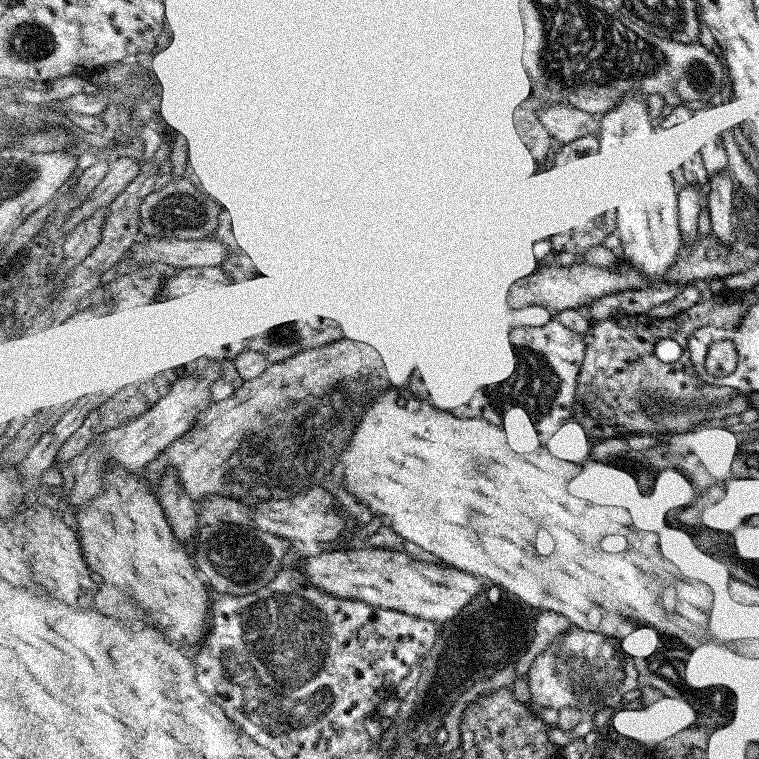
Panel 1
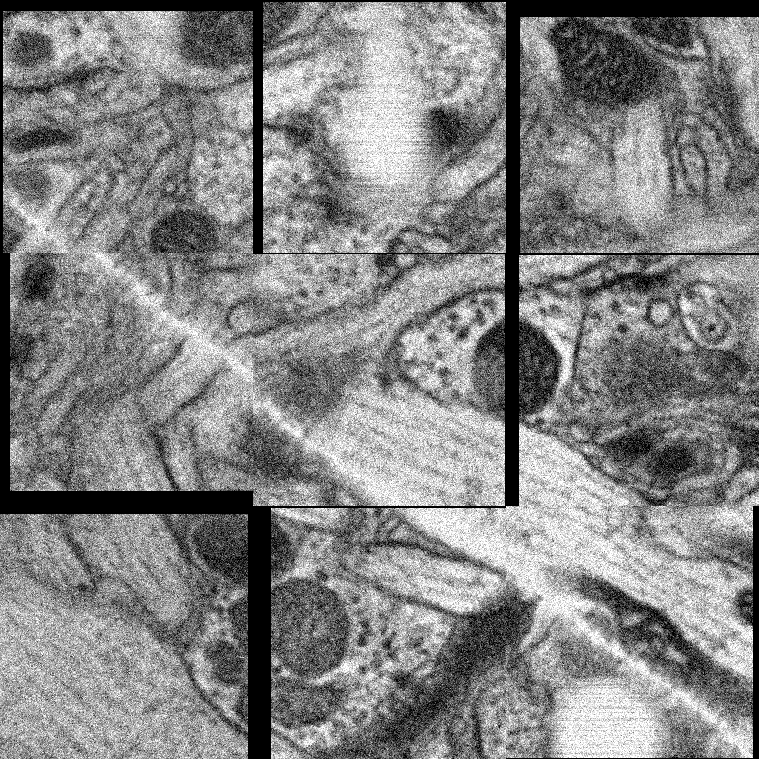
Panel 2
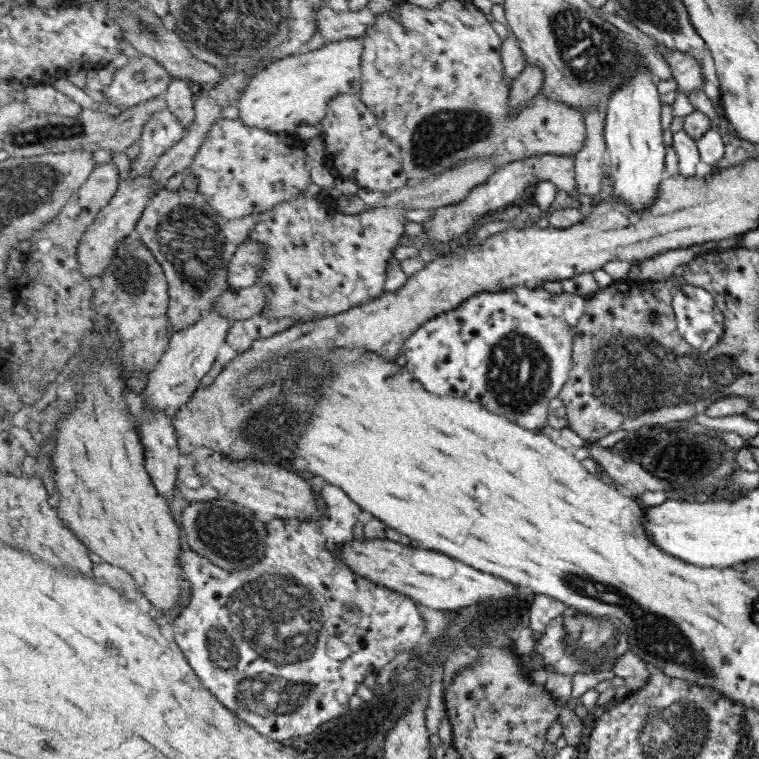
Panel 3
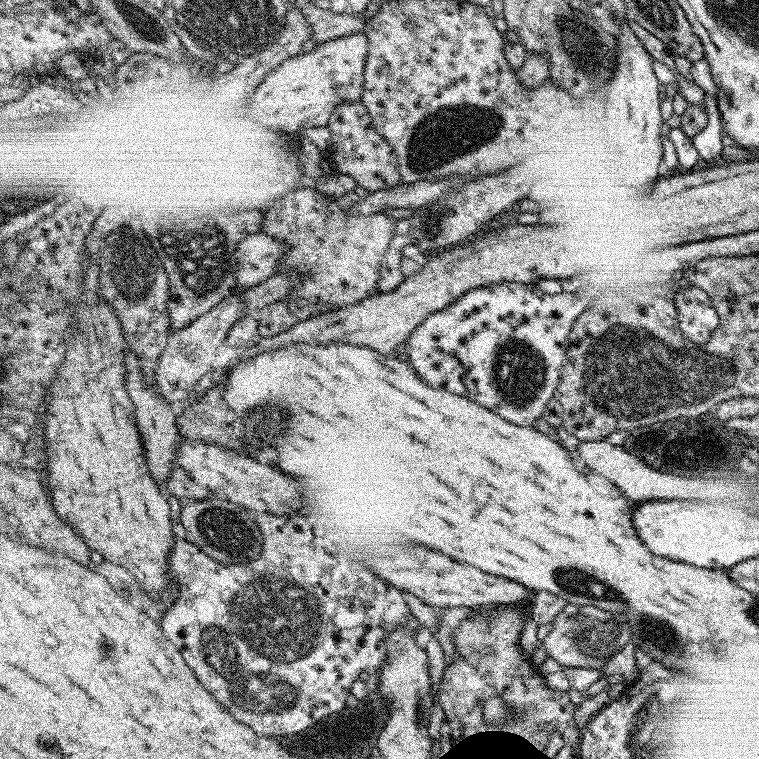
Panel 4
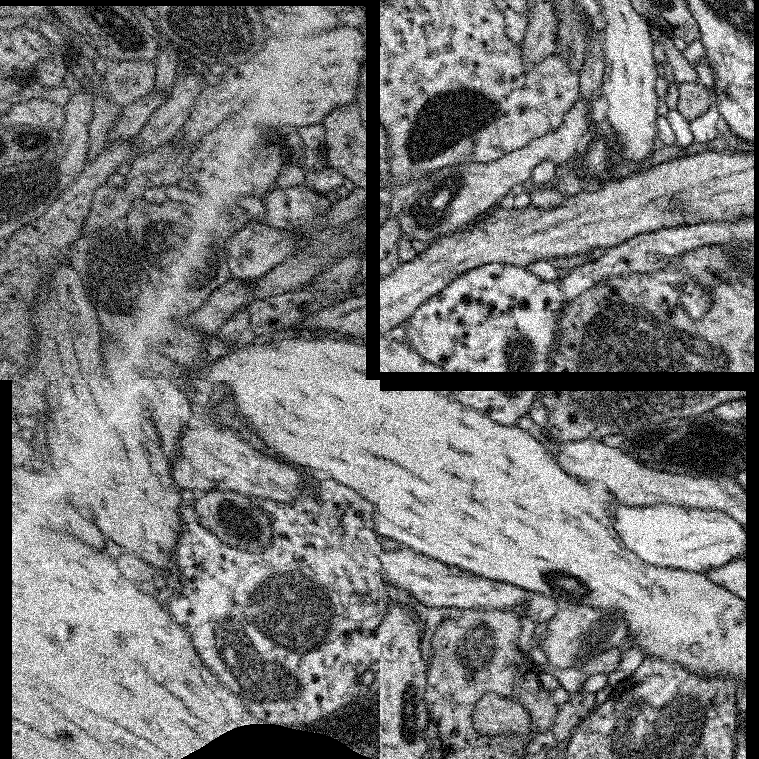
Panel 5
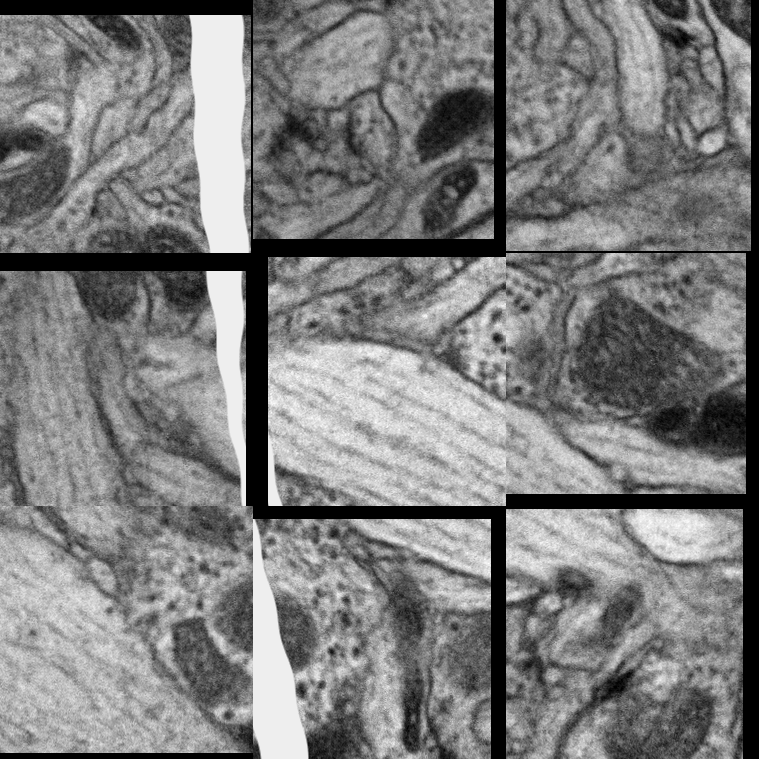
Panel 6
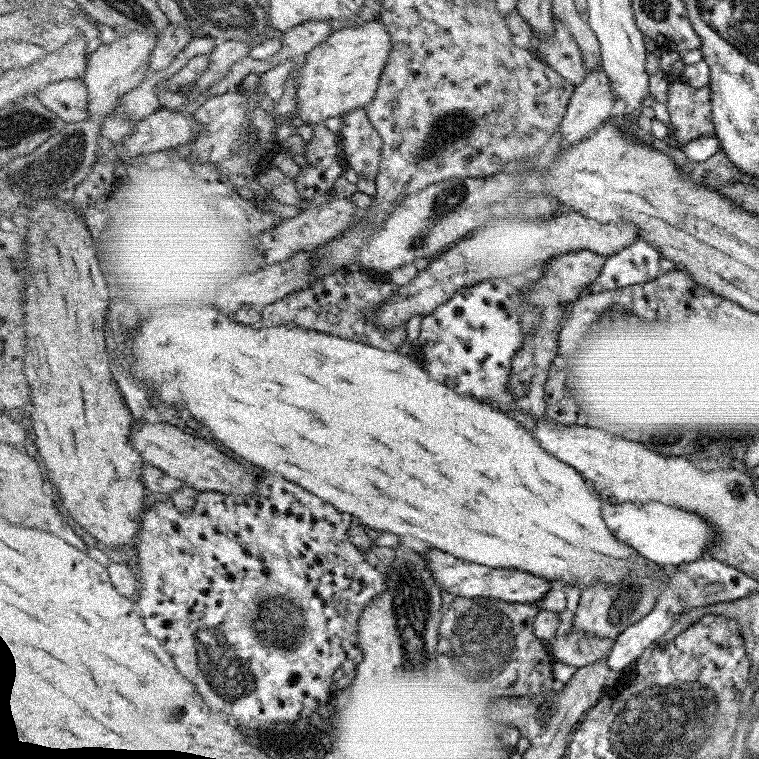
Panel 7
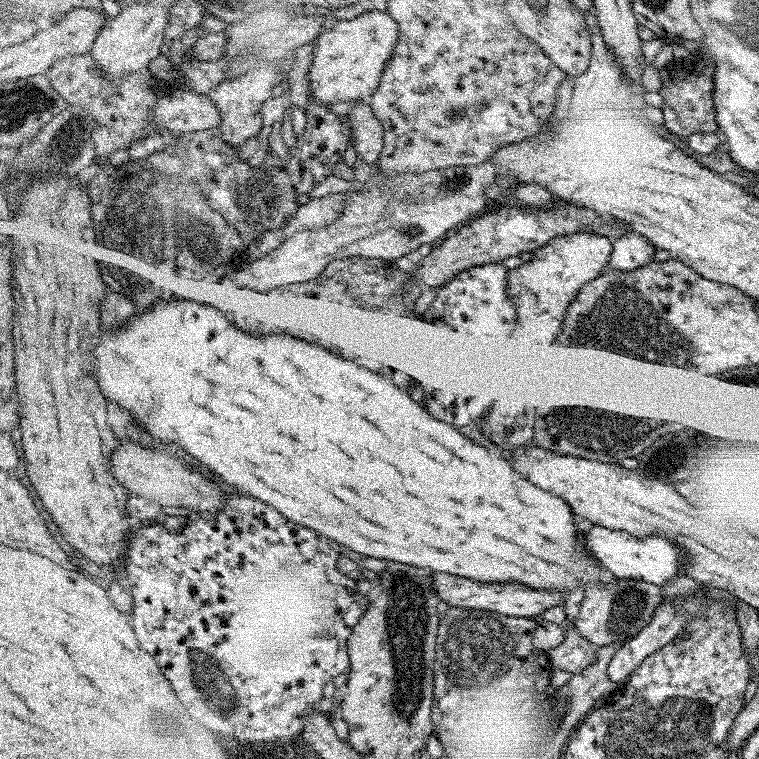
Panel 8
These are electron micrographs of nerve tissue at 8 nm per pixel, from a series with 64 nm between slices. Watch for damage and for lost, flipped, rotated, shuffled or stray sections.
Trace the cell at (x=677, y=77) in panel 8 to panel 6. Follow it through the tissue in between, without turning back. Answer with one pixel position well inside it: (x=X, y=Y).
(x=706, y=106)

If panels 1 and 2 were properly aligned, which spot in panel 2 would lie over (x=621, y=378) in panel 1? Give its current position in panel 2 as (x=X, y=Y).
(x=617, y=349)

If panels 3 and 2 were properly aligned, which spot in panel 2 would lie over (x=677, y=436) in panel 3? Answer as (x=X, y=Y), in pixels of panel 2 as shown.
(x=682, y=432)

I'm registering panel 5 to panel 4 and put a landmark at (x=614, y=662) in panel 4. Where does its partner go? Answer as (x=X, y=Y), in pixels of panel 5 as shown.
(x=605, y=666)

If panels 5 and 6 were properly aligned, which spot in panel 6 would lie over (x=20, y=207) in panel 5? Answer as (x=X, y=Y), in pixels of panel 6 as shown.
(x=22, y=211)

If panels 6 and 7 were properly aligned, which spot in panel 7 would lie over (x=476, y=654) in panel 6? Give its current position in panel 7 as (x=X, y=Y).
(x=484, y=642)

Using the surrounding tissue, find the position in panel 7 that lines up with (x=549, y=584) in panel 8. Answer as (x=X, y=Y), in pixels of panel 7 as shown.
(x=554, y=564)

